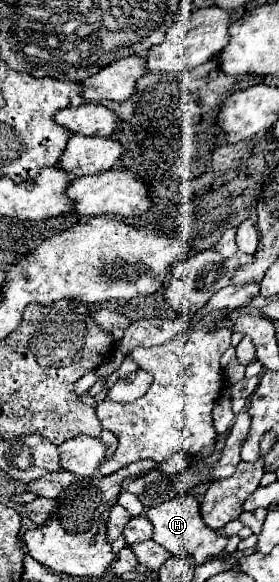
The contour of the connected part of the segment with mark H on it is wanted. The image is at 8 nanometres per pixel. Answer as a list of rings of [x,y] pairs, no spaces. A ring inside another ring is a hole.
[[[190,492],[180,494],[160,506],[152,506],[146,512],[146,516],[154,524],[154,536],[152,536],[154,542],[164,546],[174,556],[192,558],[196,564],[204,564],[208,558],[220,556],[228,544],[226,536],[222,536],[220,532],[216,532],[204,524],[202,516],[200,516],[200,502]]]

